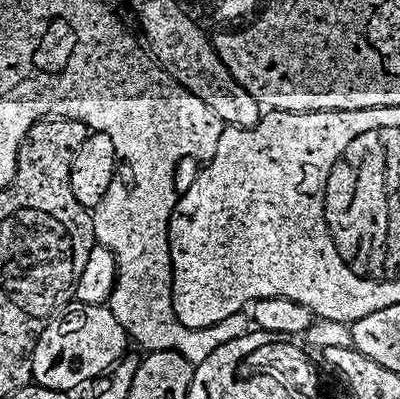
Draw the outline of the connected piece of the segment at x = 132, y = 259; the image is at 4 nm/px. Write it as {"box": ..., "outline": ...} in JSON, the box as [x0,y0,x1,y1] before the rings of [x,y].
{"box":[92,177,250,365],"outline":[[[119,177],[110,181],[110,189],[102,201],[92,211],[92,224],[97,244],[102,248],[109,247],[116,254],[116,284],[112,287],[110,306],[114,317],[133,340],[136,339],[145,348],[145,352],[176,351],[188,363],[193,365],[206,361],[218,345],[226,345],[234,337],[242,337],[250,329],[247,314],[231,315],[226,323],[217,323],[214,327],[189,329],[178,321],[172,304],[172,258],[168,252],[168,218],[178,198],[177,189],[132,189],[132,181],[122,181]]]}

